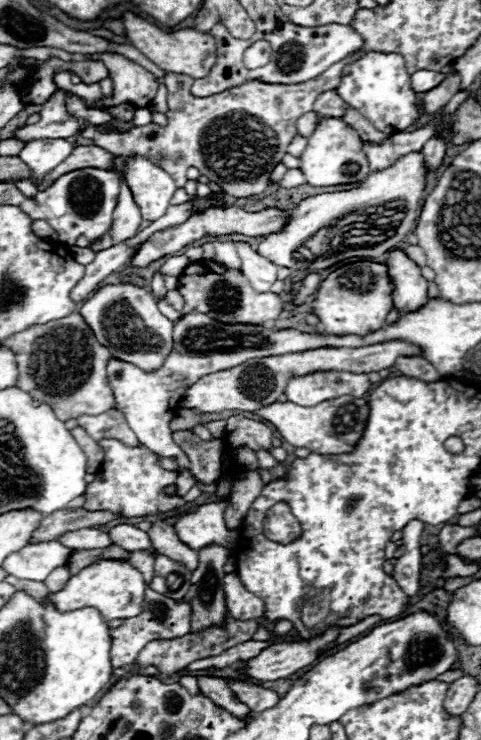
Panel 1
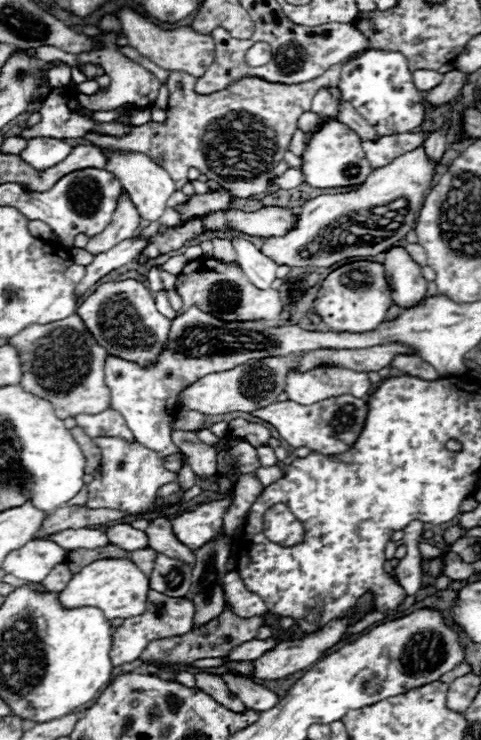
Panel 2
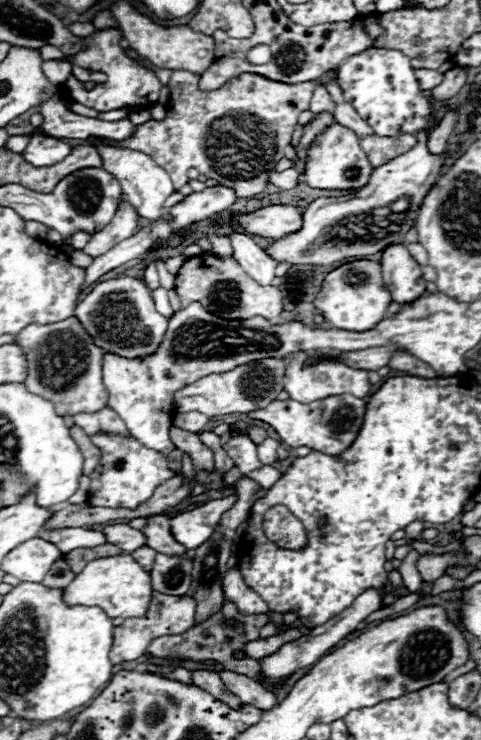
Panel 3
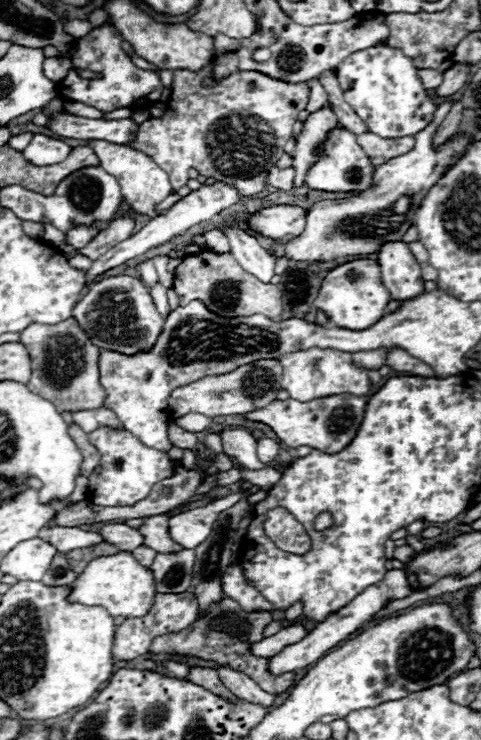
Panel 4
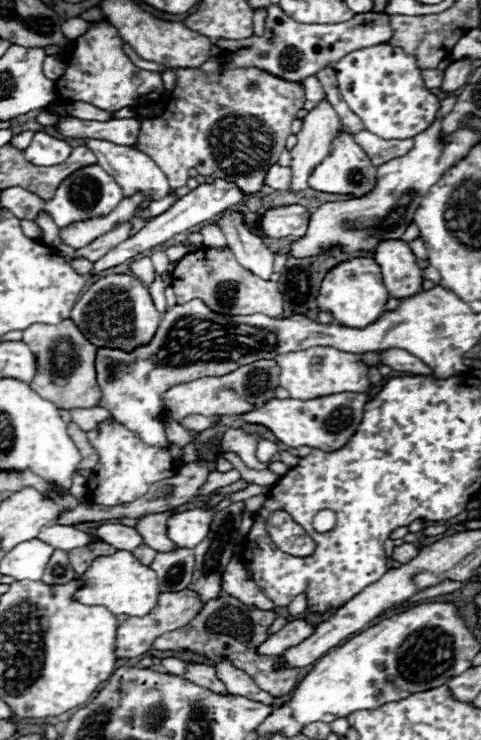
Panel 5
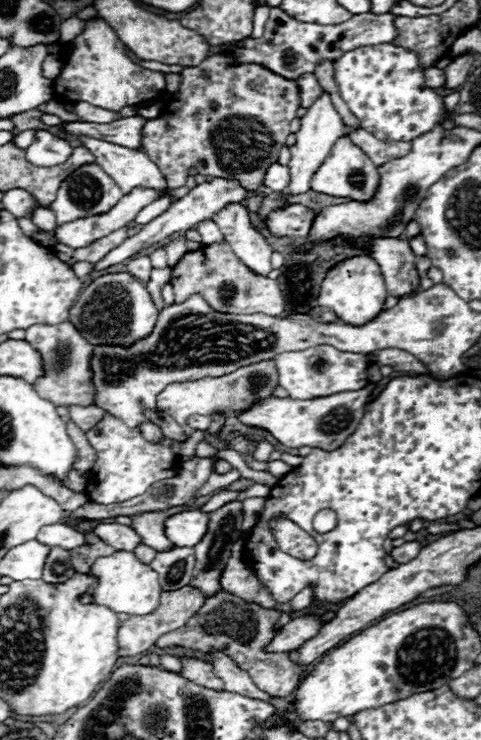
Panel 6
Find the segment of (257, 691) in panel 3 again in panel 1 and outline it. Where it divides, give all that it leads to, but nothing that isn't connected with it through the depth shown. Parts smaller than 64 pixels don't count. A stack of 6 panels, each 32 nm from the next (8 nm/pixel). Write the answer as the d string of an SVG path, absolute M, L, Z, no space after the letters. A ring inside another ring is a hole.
M228 680L228 686L238 696L238 700L246 704L254 714L260 714L280 702L280 696L274 690L262 686L254 686L242 680Z

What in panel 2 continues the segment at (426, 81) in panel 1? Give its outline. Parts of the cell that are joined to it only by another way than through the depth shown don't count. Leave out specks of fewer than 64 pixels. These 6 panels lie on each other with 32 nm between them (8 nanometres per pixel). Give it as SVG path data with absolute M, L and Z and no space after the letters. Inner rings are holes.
M416 70L414 72L414 84L420 92L432 90L434 86L438 86L442 82L442 78L444 78L444 74L434 72L434 70Z

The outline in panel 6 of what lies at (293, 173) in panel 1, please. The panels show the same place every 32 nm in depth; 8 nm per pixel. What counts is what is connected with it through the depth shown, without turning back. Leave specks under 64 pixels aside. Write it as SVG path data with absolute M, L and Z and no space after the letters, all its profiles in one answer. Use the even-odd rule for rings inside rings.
M272 164L266 172L266 178L264 178L264 186L272 188L274 192L280 192L288 186L288 180L290 180L290 172L288 172L288 166L282 166L282 164Z

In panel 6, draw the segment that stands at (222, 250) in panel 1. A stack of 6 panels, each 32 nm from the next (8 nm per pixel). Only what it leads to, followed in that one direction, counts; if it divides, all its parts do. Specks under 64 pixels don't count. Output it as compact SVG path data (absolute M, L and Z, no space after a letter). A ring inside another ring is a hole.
M208 220L208 222L200 222L196 230L200 232L200 236L202 236L202 244L204 244L204 246L210 246L210 244L224 242L224 236L222 236L222 232L218 230L218 226L216 226L212 220Z

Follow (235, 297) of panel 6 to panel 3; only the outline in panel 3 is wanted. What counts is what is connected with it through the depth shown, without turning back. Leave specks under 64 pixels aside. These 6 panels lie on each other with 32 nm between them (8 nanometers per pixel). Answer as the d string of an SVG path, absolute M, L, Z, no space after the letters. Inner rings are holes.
M202 254L198 258L190 258L184 262L180 272L176 274L176 288L182 300L182 308L192 302L200 302L204 310L224 320L246 320L254 316L262 316L266 320L276 320L282 312L282 294L274 286L256 286L248 274L238 266L238 262L222 260L210 254Z

